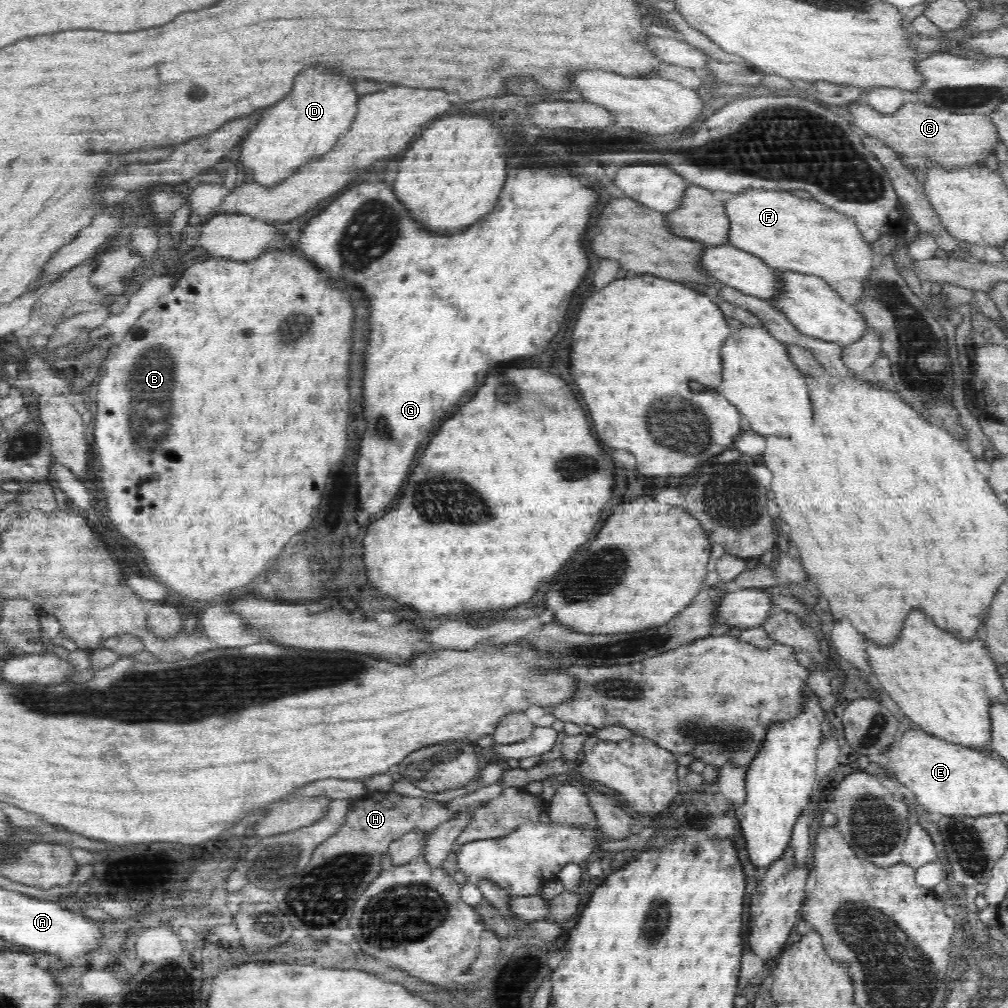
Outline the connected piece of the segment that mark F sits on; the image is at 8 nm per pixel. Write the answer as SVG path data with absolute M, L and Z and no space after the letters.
M745 190L744 192L736 192L734 198L731 198L725 202L726 214L730 219L730 230L728 244L734 245L740 250L750 251L751 254L757 255L764 262L768 263L770 267L776 267L780 272L794 272L799 274L808 274L814 277L823 278L826 283L829 283L847 303L856 305L865 299L865 286L872 279L874 270L874 262L872 262L872 246L868 244L868 240L858 229L857 221L854 215L848 216L847 214L838 214L834 207L828 208L816 200L802 200L802 198L796 198L792 196L790 192L782 194L782 192L776 192L776 190Z

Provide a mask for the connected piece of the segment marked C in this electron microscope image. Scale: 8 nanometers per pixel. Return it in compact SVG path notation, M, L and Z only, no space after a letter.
M863 101L850 103L848 110L853 116L851 121L853 124L864 130L867 136L877 138L888 148L891 148L904 160L908 168L913 171L914 169L918 170L922 174L926 174L930 164L939 165L939 168L944 170L969 169L974 166L988 165L986 160L990 156L994 156L994 148L997 148L1000 139L996 125L992 123L992 119L984 114L962 114L957 111L942 110L924 103L910 102L902 104L900 110L894 114L880 114Z

